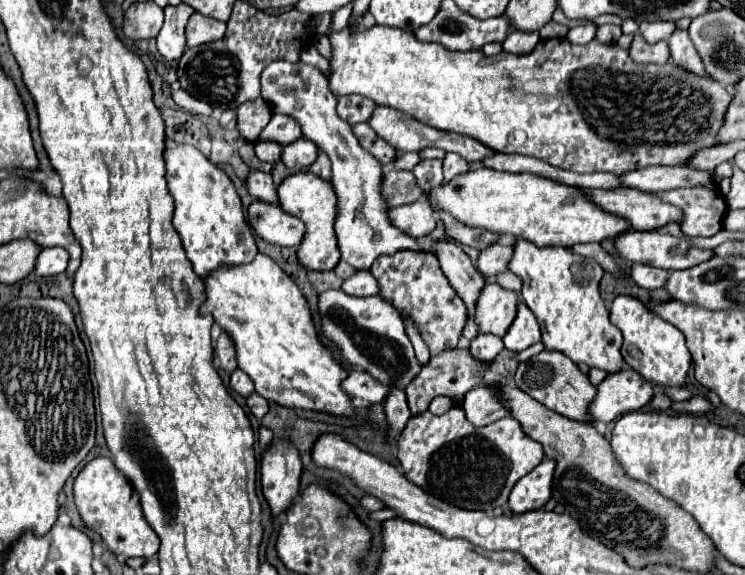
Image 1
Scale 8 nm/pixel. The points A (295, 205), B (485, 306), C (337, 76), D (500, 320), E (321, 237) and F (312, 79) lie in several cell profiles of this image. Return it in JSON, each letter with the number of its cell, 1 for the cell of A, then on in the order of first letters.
{"A":1,"B":2,"C":3,"D":2,"E":1,"F":4}

